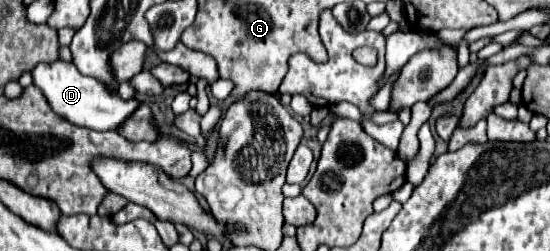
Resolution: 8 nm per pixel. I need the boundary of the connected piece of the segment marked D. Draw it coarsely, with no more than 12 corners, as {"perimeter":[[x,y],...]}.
{"perimeter":[[39,63],[33,85],[69,123],[117,131],[139,107],[73,63]]}

